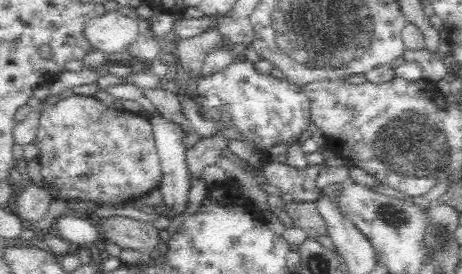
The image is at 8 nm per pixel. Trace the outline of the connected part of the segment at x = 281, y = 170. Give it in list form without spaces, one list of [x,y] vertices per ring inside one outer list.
[[[269,162],[263,164],[263,173],[269,183],[282,192],[291,194],[297,202],[314,202],[320,190],[316,185],[318,170],[326,164],[311,165],[305,170],[297,170],[286,164]]]

